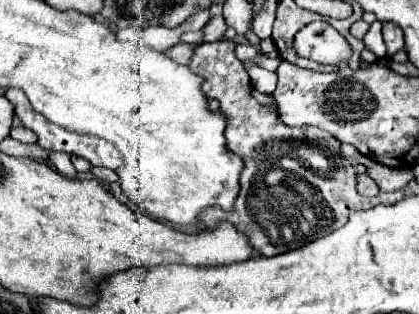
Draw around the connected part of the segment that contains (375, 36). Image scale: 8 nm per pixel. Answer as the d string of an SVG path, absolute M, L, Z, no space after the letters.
M376 21L376 23L372 23L370 25L370 31L366 33L366 37L364 37L364 45L366 45L366 49L370 49L378 59L384 59L386 57L386 45L384 45L384 41L382 41L382 23L380 21Z

